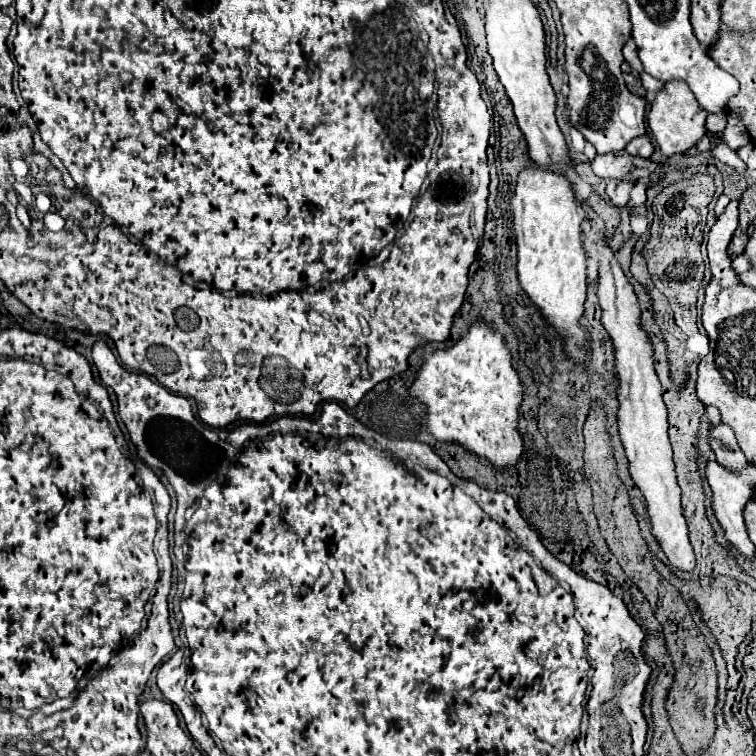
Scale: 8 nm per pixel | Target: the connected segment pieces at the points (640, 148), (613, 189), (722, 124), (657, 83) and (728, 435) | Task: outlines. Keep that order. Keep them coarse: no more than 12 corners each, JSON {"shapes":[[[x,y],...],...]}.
{"shapes":[[[638,136],[626,146],[632,156],[650,158],[654,146],[648,136]],[[608,180],[610,204],[624,208],[632,184]],[[708,116],[706,128],[710,132],[724,132],[726,116]],[[640,74],[640,80],[646,88],[646,98],[650,100],[664,82],[646,74]],[[720,422],[710,430],[716,462],[732,472],[748,466],[736,436]]]}

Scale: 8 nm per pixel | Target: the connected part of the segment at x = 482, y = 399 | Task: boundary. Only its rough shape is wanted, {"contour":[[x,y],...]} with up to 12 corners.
{"contour":[[476,322],[410,390],[426,430],[496,468],[522,454],[522,386]]}

